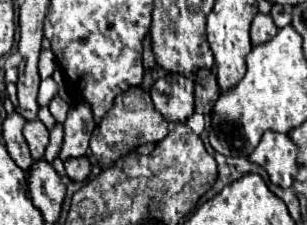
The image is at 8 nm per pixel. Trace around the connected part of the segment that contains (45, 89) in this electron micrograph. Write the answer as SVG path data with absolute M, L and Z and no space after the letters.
M52 77L41 81L38 92L38 103L42 106L48 106L51 99L58 95L58 85Z

